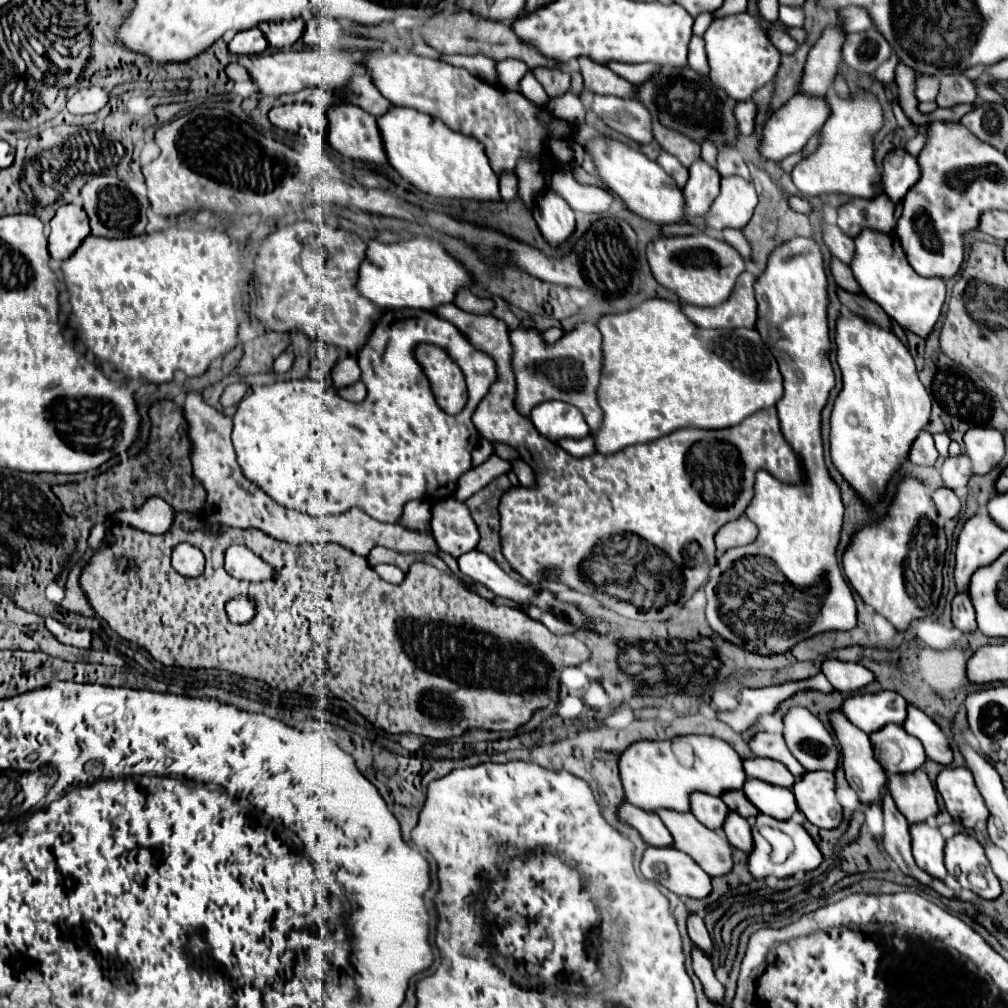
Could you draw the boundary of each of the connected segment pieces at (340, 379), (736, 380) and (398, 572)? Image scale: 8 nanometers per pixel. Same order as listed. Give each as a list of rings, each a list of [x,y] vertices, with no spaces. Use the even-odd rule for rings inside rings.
[[[348,356],[346,361],[339,361],[331,371],[331,378],[333,380],[333,386],[336,388],[344,388],[344,386],[352,386],[360,380],[360,366],[358,362]],[[336,370],[340,370],[336,373]]]
[[[742,272],[732,290],[732,296],[716,308],[700,308],[686,304],[682,312],[680,302],[650,298],[638,308],[632,308],[624,314],[608,314],[600,318],[598,328],[604,336],[604,368],[600,382],[600,406],[604,410],[604,424],[602,430],[592,434],[596,440],[596,450],[600,454],[614,454],[630,444],[652,442],[680,428],[718,430],[726,426],[736,426],[746,416],[754,414],[760,408],[770,408],[782,398],[782,376],[778,370],[778,362],[764,346],[760,334],[756,330],[748,330],[756,326],[758,306],[754,298],[754,282],[754,272]]]
[[[379,564],[373,567],[378,576],[390,584],[398,585],[404,580],[404,572],[393,564]]]

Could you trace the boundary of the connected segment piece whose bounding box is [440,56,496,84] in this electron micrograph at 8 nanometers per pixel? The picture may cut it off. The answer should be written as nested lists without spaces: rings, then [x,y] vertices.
[[[442,56],[440,60],[458,68],[468,68],[472,76],[496,84],[496,62],[486,56]]]

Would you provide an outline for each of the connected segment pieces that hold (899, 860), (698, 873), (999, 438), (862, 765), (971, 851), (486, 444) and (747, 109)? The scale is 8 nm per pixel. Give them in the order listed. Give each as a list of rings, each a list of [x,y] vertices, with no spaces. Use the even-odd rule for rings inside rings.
[[[886,794],[882,798],[882,810],[884,810],[884,828],[886,828],[886,834],[884,834],[884,848],[888,852],[888,856],[898,864],[898,868],[908,874],[908,876],[914,876],[920,884],[924,886],[930,886],[932,890],[936,890],[940,896],[946,896],[946,898],[954,898],[956,892],[950,890],[944,882],[928,876],[924,870],[920,870],[912,858],[912,850],[910,850],[910,824],[908,820],[900,814],[900,810],[896,808],[894,800],[890,794]]]
[[[648,846],[640,870],[646,880],[654,880],[678,896],[706,898],[712,892],[710,876],[688,854],[676,848]]]
[[[974,426],[964,436],[966,454],[974,464],[976,474],[988,474],[1004,458],[1004,436],[994,428]]]
[[[832,712],[830,716],[832,716],[830,720],[832,720],[832,726],[834,726],[836,738],[838,738],[840,748],[842,748],[842,766],[844,766],[846,780],[848,780],[850,788],[858,794],[862,804],[876,804],[876,802],[880,802],[882,788],[886,786],[886,772],[884,772],[884,768],[874,758],[868,734],[864,734],[860,728],[850,724],[848,718],[842,712]],[[872,764],[876,764],[876,768]]]
[[[956,834],[954,838],[946,840],[946,848],[944,848],[944,856],[946,856],[946,870],[948,874],[952,874],[956,878],[956,882],[962,888],[968,888],[972,892],[976,892],[980,898],[984,900],[996,900],[1002,894],[1000,882],[994,876],[990,862],[984,854],[982,844],[970,836],[970,834]],[[968,872],[978,872],[988,880],[988,890],[978,890],[974,888],[966,876]]]
[[[482,438],[480,444],[476,446],[476,450],[472,452],[472,462],[474,462],[474,466],[480,466],[480,464],[486,462],[492,454],[494,454],[494,446],[492,446],[492,442],[486,440],[486,438]]]
[[[746,100],[746,102],[736,102],[734,106],[734,114],[736,114],[736,120],[738,120],[738,126],[740,126],[740,132],[750,136],[754,134],[754,118],[756,118],[756,104],[752,100]]]

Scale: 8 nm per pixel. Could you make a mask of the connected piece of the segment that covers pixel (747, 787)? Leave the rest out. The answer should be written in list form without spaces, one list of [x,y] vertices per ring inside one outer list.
[[[748,778],[742,790],[744,790],[746,798],[762,814],[768,814],[776,820],[788,820],[798,810],[796,798],[794,798],[792,790],[788,790],[788,788],[780,788],[780,786],[772,786],[768,782],[762,782],[756,778]]]

